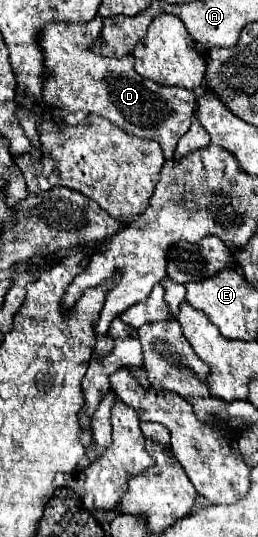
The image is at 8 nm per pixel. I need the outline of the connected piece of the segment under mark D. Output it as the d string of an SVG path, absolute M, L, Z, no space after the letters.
M102 18L86 24L54 22L40 30L38 42L44 52L44 104L64 122L82 124L86 114L96 112L128 134L156 140L166 160L174 154L176 142L192 124L196 94L178 86L160 86L144 80L134 70L134 58L104 58L90 50L102 30Z

